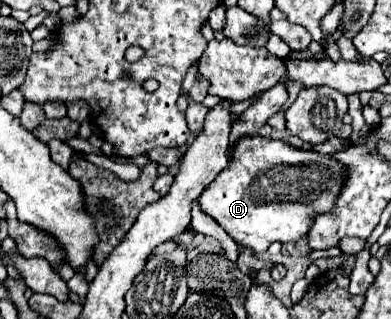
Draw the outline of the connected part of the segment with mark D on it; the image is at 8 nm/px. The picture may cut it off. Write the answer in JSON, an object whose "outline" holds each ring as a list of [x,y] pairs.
{"outline":[[[241,137],[233,145],[231,163],[201,193],[199,207],[241,247],[263,253],[273,241],[287,243],[305,237],[315,215],[333,207],[343,177],[343,167],[329,155],[301,151],[285,141]]]}

